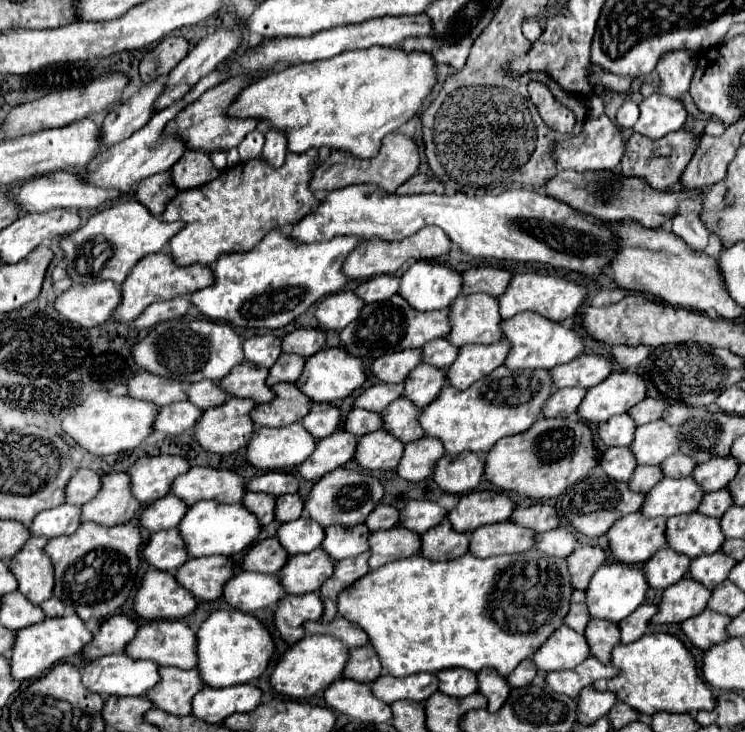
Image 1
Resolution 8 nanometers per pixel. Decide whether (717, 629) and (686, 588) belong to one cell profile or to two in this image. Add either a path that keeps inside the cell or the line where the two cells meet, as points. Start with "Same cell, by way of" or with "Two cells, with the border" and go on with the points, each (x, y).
Two cells, with the border (680, 624), (683, 621), (687, 621), (687, 619), (691, 619), (691, 617), (700, 615), (708, 608)

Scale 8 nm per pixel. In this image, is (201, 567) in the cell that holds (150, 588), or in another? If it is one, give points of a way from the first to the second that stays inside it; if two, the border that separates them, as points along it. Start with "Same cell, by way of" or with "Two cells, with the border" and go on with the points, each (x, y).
Two cells, with the border (175, 574), (177, 581), (183, 587), (185, 587), (185, 589), (188, 589), (199, 600), (199, 602)

